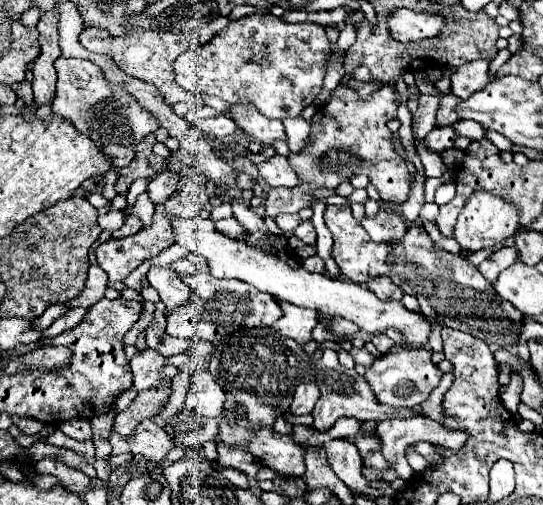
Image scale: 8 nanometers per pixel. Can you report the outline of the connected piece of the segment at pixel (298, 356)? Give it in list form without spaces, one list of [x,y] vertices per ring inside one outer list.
[[[244,328],[226,336],[212,350],[210,374],[224,390],[234,394],[238,404],[246,406],[246,414],[252,428],[258,428],[260,424],[272,426],[282,412],[288,412],[294,388],[310,380],[314,380],[320,386],[322,394],[316,402],[316,410],[312,412],[314,428],[318,432],[330,430],[340,416],[354,416],[362,422],[422,416],[414,408],[396,408],[376,402],[376,396],[372,394],[372,388],[368,386],[366,378],[356,370],[344,368],[338,362],[338,354],[334,350],[326,350],[318,362],[310,362],[308,354],[302,350],[300,344],[296,344],[290,338],[278,336],[272,328]]]

